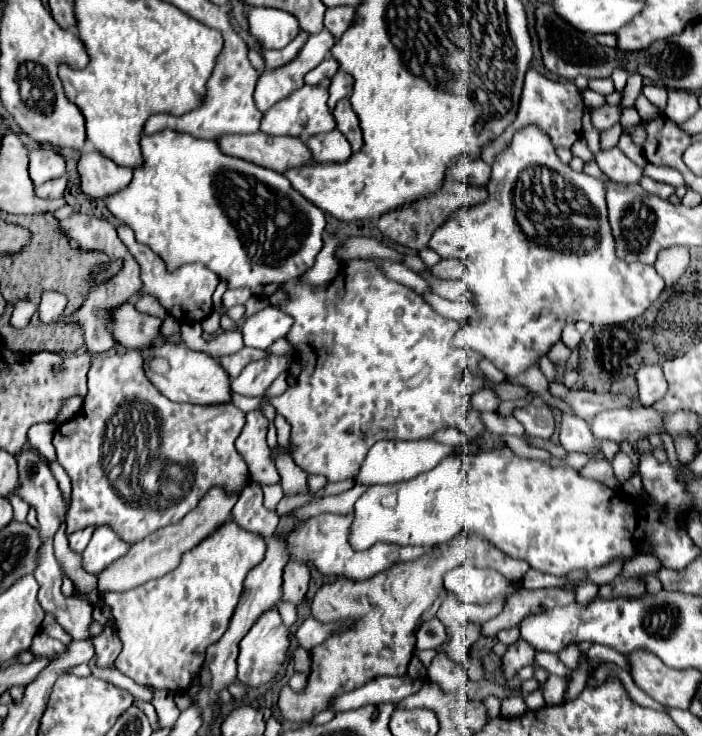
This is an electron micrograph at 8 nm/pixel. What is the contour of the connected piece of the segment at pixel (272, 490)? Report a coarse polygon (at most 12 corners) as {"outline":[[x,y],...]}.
{"outline":[[264,486],[264,506],[276,510],[284,498],[282,486]]}

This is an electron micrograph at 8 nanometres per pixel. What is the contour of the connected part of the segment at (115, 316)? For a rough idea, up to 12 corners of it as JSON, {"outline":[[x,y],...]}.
{"outline":[[132,302],[108,312],[116,344],[146,350],[158,340],[162,320]]}

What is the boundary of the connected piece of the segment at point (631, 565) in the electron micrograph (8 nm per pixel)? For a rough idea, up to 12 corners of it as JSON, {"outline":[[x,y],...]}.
{"outline":[[638,554],[622,566],[620,578],[656,572],[660,562],[650,554]]}

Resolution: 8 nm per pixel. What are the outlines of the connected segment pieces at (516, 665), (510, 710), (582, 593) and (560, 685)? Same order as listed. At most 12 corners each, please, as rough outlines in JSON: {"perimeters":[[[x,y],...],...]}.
{"perimeters":[[[526,640],[508,646],[502,660],[506,680],[534,664],[536,654]],[[522,697],[501,702],[500,714],[515,718],[527,711]],[[578,582],[576,602],[588,606],[596,598],[598,586],[586,582]],[[550,676],[542,686],[548,704],[564,702],[572,676]]]}

